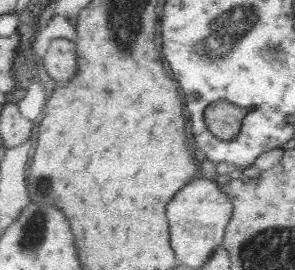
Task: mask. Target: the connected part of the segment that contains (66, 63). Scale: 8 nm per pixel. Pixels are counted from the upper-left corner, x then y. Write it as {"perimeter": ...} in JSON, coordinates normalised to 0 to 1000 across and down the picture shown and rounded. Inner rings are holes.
{"perimeter":[[[176,144],[146,200],[146,237],[169,281],[200,311],[224,311],[261,263],[254,152]]]}

